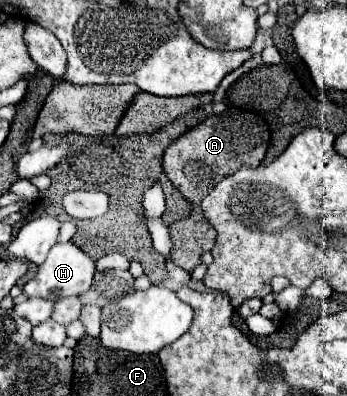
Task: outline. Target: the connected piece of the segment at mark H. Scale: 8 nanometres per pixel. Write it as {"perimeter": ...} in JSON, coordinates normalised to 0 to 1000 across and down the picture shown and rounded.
{"perimeter":[[[167,614],[144,629],[133,659],[110,674],[104,699],[69,720],[69,745],[121,750],[121,755],[144,755],[144,760],[236,745],[259,730],[271,689],[277,689],[277,669],[236,629],[225,629],[213,614]]]}

